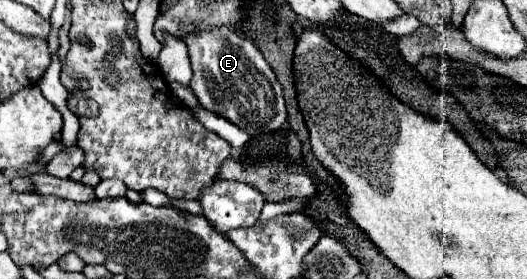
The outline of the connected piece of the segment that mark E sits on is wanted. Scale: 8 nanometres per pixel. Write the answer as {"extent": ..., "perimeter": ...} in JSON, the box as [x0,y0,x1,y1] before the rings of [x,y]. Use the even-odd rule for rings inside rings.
{"extent":[182,27,286,137],"perimeter":[[[212,27],[206,33],[200,29],[188,31],[182,41],[188,45],[194,71],[190,87],[204,109],[228,119],[252,137],[282,127],[286,121],[286,105],[280,83],[252,41],[240,37],[230,27]]]}

